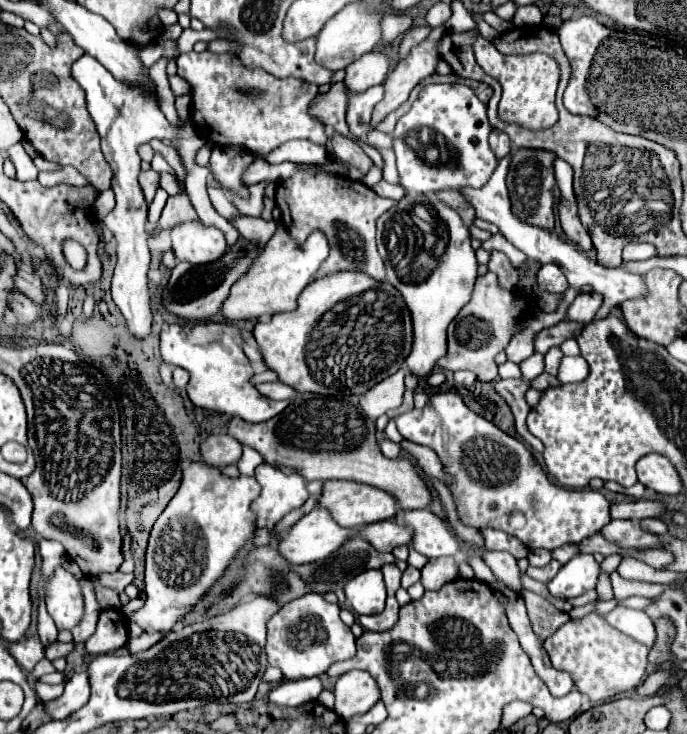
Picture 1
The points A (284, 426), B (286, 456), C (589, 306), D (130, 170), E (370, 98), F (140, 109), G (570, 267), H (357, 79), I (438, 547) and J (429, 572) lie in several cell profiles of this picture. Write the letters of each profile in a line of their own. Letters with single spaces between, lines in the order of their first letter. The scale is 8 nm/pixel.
A B
C
D F
E
G
H
I
J

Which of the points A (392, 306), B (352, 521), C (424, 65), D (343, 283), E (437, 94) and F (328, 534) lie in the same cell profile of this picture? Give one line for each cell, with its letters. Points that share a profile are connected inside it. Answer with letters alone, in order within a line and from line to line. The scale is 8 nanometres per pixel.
A D
B
C
E
F

